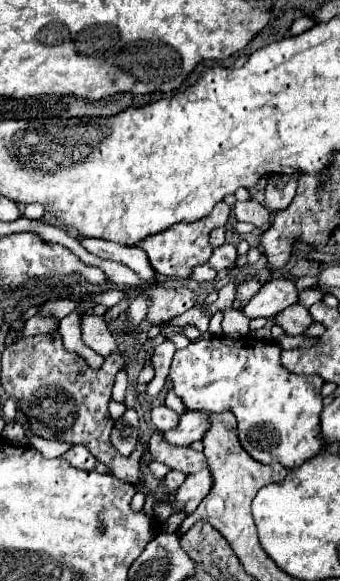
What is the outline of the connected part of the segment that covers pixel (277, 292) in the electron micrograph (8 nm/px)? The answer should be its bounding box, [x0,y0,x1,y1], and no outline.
[243,278,299,318]

